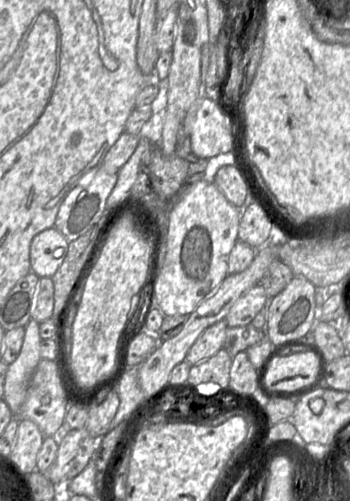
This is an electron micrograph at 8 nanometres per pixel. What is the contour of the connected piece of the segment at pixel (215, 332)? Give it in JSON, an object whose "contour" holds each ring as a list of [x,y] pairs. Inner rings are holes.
{"contour":[[[223,319],[205,329],[187,352],[184,361],[192,366],[215,355],[223,348],[227,328]]]}

